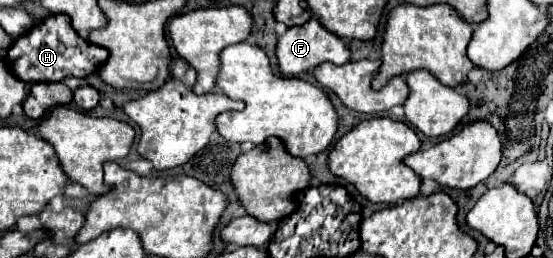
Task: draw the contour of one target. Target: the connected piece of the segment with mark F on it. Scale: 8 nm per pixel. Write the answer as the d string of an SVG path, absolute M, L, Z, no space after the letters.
M310 18L302 26L292 26L288 28L276 42L276 60L278 60L278 70L284 76L296 76L300 72L314 70L322 62L332 62L332 64L346 64L350 60L350 50L348 46L336 38L332 32L324 30L322 24L318 24L316 18Z

